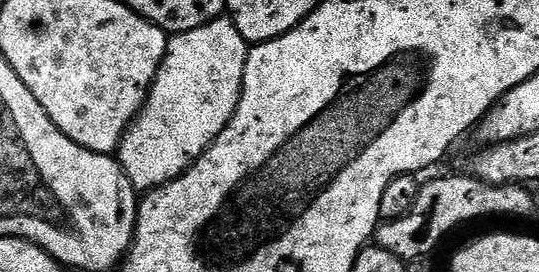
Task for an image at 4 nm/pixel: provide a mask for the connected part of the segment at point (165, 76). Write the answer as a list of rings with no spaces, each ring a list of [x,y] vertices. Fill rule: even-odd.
[[[226,16],[193,31],[174,34],[168,40],[167,53],[155,72],[147,102],[119,140],[117,160],[136,191],[150,191],[180,177],[215,142],[217,135],[225,131],[229,119],[233,119],[237,111],[248,52],[249,42]]]

